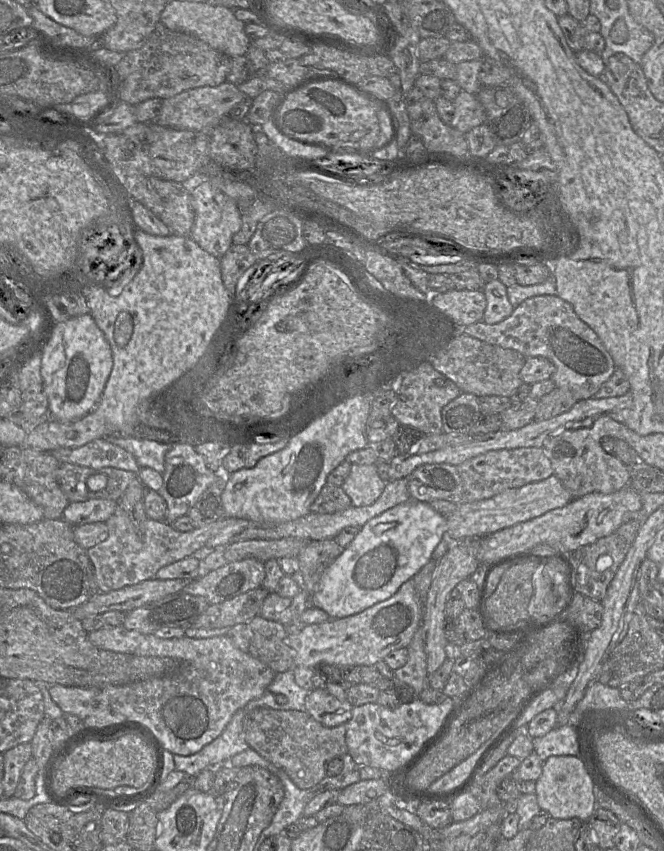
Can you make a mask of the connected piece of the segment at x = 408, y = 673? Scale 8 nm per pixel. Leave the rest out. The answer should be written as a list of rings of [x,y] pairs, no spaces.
[[[421,625],[407,646],[408,660],[406,664],[394,671],[395,677],[413,688],[418,695],[427,687],[427,661],[424,651]]]

